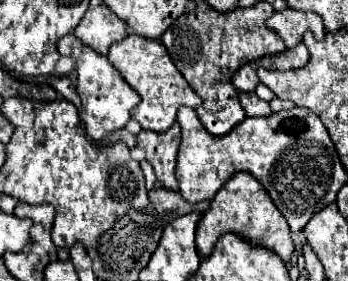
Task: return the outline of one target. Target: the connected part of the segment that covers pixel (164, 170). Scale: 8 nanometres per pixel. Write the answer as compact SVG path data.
M173 124L167 132L141 130L137 134L137 146L145 150L147 160L151 162L157 180L167 190L177 190L175 158L177 158L179 144L181 144L181 130L177 124Z

